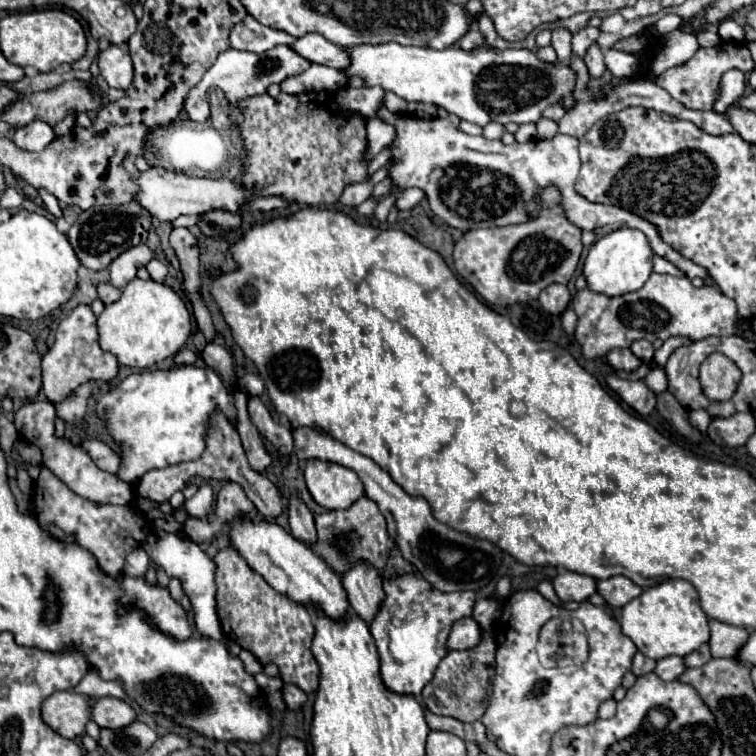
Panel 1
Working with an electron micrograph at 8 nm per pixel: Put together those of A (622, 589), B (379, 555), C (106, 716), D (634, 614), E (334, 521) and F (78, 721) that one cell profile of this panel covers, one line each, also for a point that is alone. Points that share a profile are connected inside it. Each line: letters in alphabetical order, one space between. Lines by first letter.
A
B E
C
D
F

